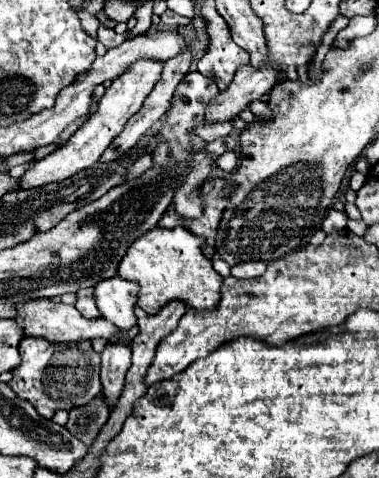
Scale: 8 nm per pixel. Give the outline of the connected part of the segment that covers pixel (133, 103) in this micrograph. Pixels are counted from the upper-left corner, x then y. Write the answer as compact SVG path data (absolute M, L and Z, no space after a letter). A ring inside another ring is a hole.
M141 59L127 73L117 77L109 85L109 89L105 89L105 95L101 97L97 111L89 117L89 121L75 135L65 145L61 145L57 151L53 151L51 155L47 155L39 161L33 161L29 165L29 169L21 177L21 189L35 189L35 187L43 187L49 183L61 183L61 181L73 177L77 171L87 169L93 163L97 163L99 157L103 155L105 147L109 147L109 143L123 131L129 117L133 117L143 107L143 101L147 99L147 95L153 91L153 85L161 77L161 69L163 69L163 63L151 61L151 59Z

